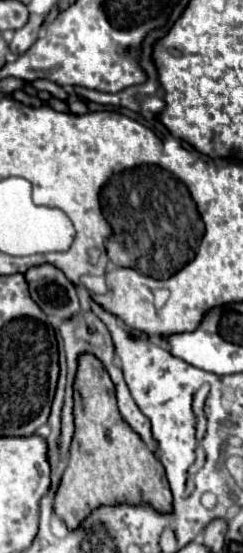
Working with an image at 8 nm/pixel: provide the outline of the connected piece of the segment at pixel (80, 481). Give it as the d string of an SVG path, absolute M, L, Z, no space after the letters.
M89 352L77 358L73 400L75 434L69 446L69 462L55 494L55 510L65 520L67 528L75 530L75 526L101 504L147 502L159 512L169 512L171 490L163 464L119 414L115 386L105 366Z

